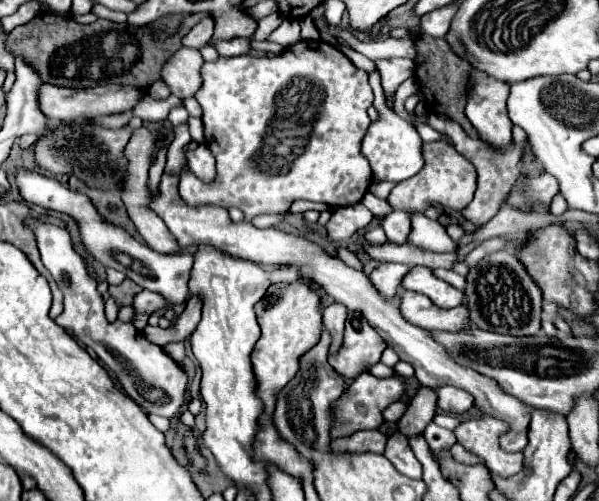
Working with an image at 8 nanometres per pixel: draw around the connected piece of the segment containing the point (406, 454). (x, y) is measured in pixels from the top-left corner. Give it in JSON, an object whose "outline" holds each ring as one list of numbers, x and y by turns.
{"outline":[[394,433,388,437,384,455,390,459,390,463,396,467,398,473,410,479,422,479,422,465,418,463,416,455,412,453,408,439,402,433]]}

